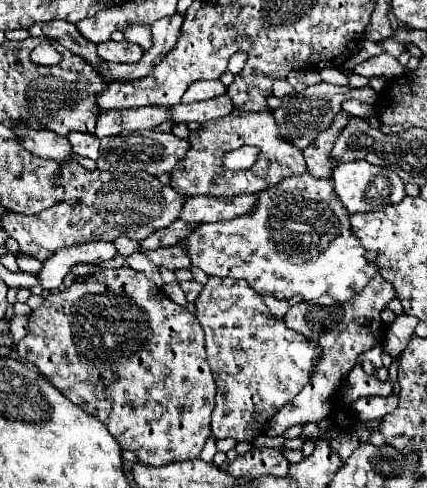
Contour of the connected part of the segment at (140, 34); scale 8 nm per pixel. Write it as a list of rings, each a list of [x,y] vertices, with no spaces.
[[[135,25],[135,27],[129,27],[123,35],[125,35],[127,41],[137,43],[137,45],[143,47],[143,49],[151,47],[151,33],[149,33],[147,25]]]

